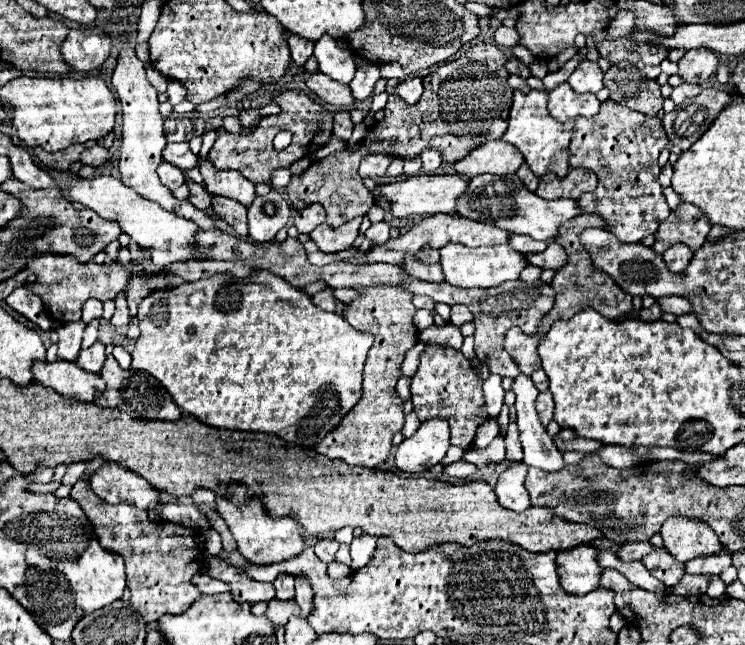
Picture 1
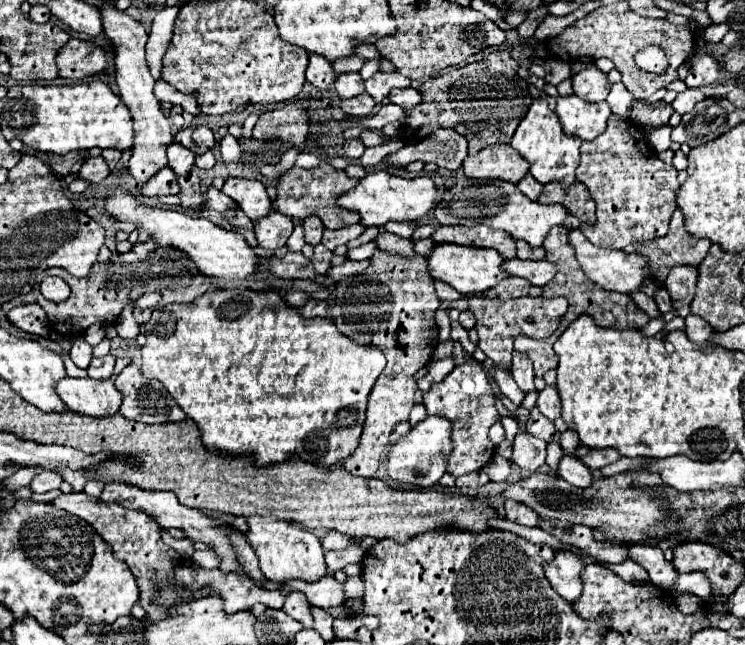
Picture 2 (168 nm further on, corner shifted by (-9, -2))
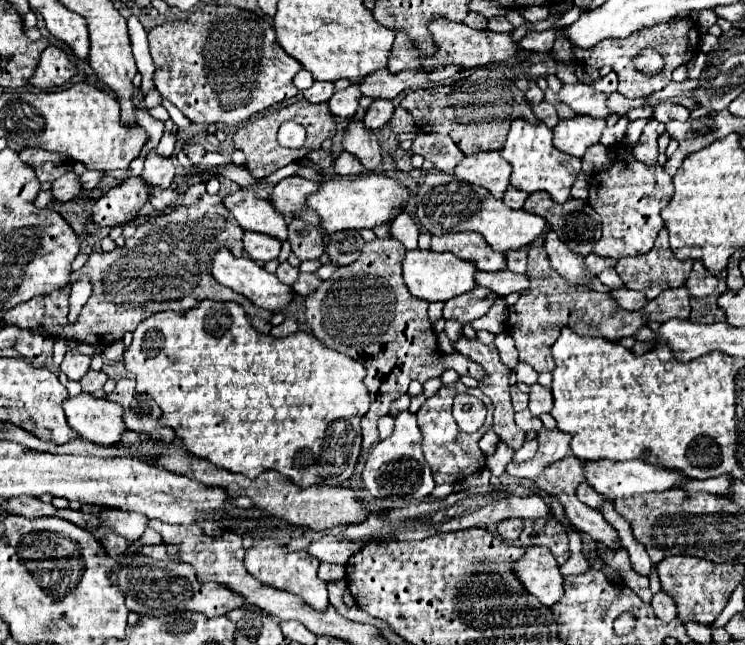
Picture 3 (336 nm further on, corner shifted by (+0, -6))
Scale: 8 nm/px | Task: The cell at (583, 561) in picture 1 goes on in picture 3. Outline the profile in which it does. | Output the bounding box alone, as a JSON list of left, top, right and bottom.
[513,548,563,606]

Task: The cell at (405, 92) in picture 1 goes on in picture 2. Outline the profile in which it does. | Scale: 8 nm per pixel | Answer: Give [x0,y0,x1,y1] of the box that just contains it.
[390,86,422,110]

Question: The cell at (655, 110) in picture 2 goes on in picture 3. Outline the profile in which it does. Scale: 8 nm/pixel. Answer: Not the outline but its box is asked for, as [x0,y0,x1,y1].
[629,120,657,164]

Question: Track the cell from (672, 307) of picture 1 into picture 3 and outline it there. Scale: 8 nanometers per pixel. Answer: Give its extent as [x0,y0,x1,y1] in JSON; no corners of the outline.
[609,288,647,310]

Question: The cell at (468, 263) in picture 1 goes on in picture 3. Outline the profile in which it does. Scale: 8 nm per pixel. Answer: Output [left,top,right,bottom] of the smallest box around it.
[403,250,475,302]

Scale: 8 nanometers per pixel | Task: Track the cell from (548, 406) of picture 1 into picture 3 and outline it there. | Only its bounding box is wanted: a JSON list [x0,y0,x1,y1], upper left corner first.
[529,384,553,416]

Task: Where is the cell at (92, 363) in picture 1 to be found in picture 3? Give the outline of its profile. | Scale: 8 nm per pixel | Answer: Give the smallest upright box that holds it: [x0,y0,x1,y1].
[81,370,107,394]

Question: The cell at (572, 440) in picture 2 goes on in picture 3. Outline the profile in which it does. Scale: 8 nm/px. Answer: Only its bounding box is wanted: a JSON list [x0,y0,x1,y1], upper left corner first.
[505,428,569,478]

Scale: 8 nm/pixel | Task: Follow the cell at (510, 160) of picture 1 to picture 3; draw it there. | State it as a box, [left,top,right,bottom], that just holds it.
[455,152,509,198]

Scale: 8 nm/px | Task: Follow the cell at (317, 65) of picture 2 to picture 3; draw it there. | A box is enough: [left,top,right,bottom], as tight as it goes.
[303,82,333,104]

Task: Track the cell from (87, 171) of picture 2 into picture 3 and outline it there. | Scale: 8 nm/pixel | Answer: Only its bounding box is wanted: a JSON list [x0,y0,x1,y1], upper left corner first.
[51,172,81,204]

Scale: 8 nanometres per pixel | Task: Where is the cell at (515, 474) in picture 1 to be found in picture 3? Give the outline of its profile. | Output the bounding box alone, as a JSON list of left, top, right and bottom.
[497,518,523,542]

